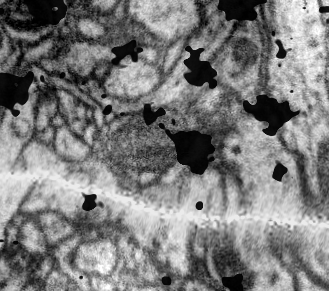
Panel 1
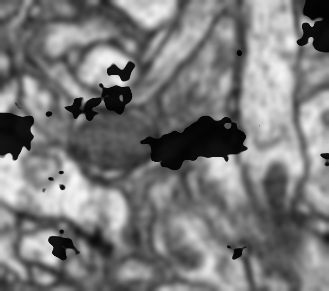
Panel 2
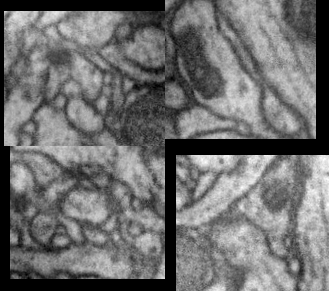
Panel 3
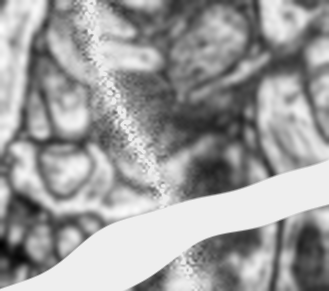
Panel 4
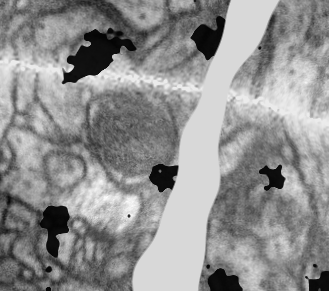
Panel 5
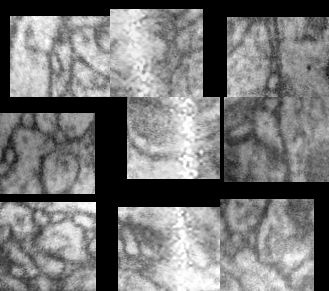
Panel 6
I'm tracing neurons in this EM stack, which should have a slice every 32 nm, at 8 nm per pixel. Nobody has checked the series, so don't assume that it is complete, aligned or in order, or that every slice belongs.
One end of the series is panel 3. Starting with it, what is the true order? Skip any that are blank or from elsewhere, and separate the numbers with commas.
3, 1, 2, 5, 6, 4

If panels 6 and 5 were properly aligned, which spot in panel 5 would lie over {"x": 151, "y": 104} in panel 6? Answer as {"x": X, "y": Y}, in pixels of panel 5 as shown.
{"x": 113, "y": 133}

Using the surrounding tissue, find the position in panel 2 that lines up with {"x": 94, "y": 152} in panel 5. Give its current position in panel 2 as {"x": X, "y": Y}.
{"x": 70, "y": 152}

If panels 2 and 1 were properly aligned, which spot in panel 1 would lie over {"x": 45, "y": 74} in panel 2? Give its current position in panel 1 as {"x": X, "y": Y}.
{"x": 79, "y": 90}

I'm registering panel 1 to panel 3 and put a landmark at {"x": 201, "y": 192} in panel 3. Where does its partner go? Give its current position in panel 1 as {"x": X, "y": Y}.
{"x": 169, "y": 67}

